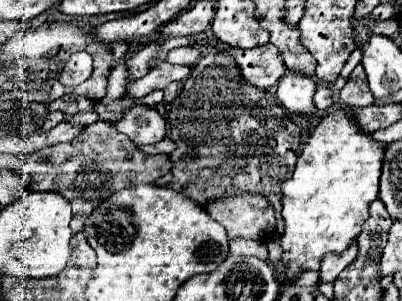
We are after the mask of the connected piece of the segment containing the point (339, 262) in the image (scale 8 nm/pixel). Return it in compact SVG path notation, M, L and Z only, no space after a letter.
M351 243L351 247L347 247L347 251L343 253L327 255L319 269L319 283L333 283L339 277L339 273L353 263L355 257L357 257L357 243Z

